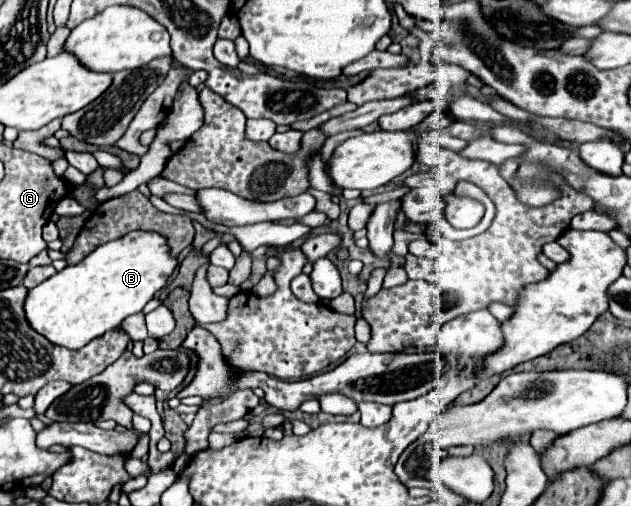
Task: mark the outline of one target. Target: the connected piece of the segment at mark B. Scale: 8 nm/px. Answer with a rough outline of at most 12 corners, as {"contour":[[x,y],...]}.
{"contour":[[133,231],[31,289],[25,313],[81,349],[143,311],[179,259]]}

